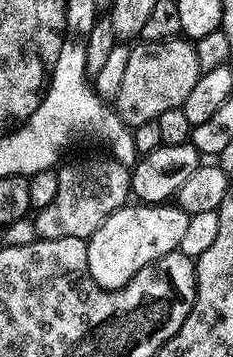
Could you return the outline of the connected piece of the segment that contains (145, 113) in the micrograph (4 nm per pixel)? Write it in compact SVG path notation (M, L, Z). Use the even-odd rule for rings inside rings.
M183 37L157 41L156 43L136 42L130 48L129 63L126 66L125 77L122 78L120 92L114 99L114 114L122 123L134 129L137 125L145 125L145 121L159 119L161 113L169 109L182 107L185 97L189 97L189 92L193 90L193 85L197 85L201 74L197 65L197 53L195 52L194 42L188 41Z

